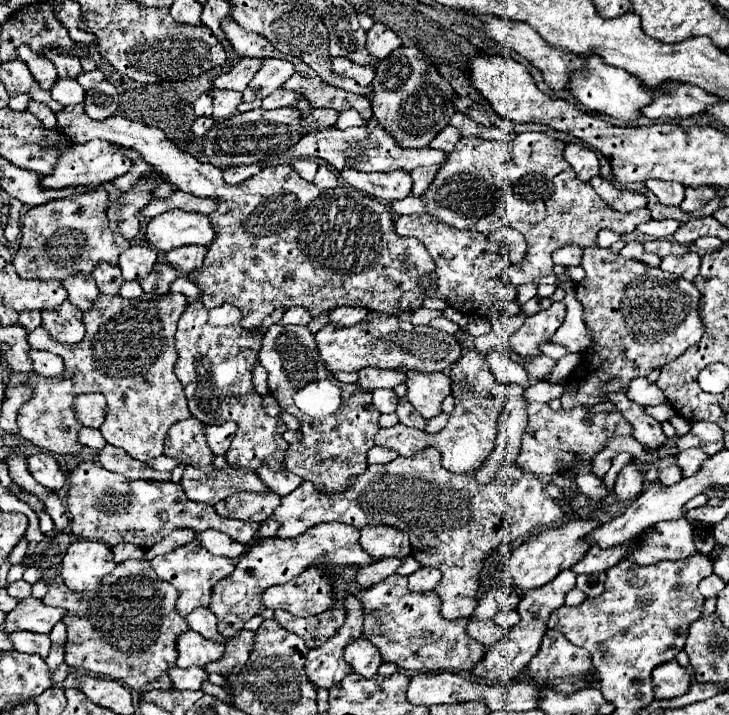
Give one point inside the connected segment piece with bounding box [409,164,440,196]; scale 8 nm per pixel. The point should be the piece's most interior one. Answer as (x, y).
(422, 177)

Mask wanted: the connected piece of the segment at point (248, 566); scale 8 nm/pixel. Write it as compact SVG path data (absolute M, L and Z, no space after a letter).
M320 524L320 528L312 528L312 532L306 532L304 536L282 540L282 538L258 538L254 544L250 544L248 552L244 552L236 560L236 568L230 576L216 582L212 588L212 600L210 610L218 618L218 632L224 638L236 636L256 614L262 614L266 606L260 602L260 596L266 588L276 584L286 584L300 572L304 572L312 564L326 564L326 566L368 566L372 564L372 558L360 548L360 532L356 528L348 528L346 524Z

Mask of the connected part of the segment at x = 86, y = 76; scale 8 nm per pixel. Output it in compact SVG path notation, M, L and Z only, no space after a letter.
M96 68L96 70L90 70L90 72L80 72L76 80L80 82L80 86L82 86L84 90L90 90L90 88L94 88L98 82L104 80L104 74Z

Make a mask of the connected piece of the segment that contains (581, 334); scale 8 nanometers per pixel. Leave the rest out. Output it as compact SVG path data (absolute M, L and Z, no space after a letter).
M556 282L556 286L566 292L564 304L566 304L568 312L566 312L564 324L550 338L550 342L564 346L568 352L580 352L582 354L590 342L588 342L586 324L582 320L582 308L580 308L580 302L576 300L576 286L572 282Z

